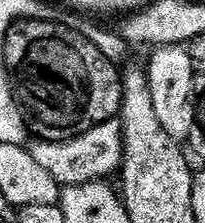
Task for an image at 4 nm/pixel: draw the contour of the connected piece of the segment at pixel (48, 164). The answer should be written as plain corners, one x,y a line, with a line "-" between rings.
117,119
99,123
99,127
91,127
91,131
70,141
37,139
34,142
34,145
28,146
30,155
35,159
35,163
40,163
46,169
47,175
51,175
51,179
55,179
62,187
112,178
112,173
114,176
125,160
125,135
121,132
121,123

